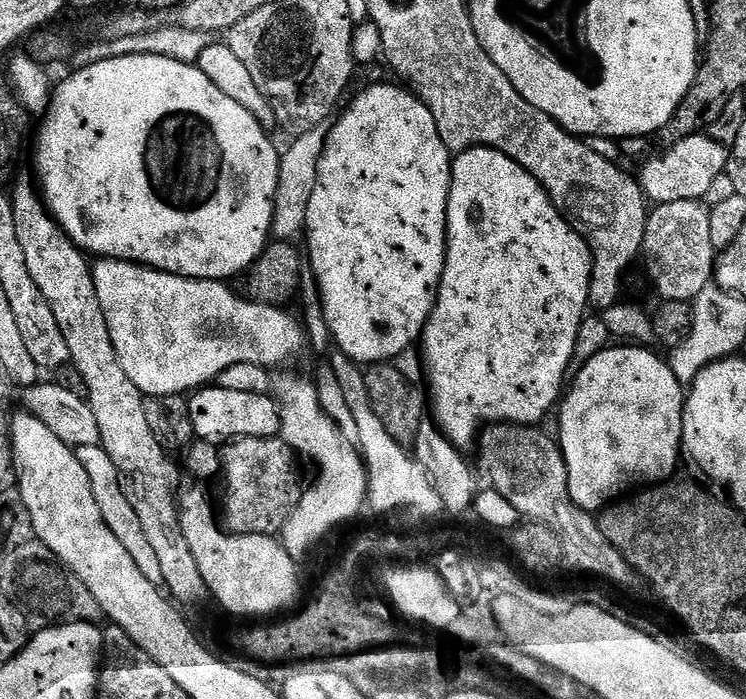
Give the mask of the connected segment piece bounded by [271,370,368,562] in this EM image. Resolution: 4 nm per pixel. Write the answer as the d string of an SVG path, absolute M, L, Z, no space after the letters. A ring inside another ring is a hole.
M280 370L273 375L271 395L280 407L280 436L301 457L309 456L316 463L320 477L316 485L303 493L298 506L292 512L282 529L284 549L293 560L302 558L323 538L327 532L335 530L339 524L352 520L363 509L368 494L368 474L364 471L364 461L359 451L342 438L342 434L318 402L318 390L311 379L296 372Z

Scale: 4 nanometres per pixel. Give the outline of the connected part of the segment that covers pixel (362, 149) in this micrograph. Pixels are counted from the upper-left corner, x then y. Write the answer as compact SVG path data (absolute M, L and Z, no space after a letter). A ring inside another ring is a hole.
M372 84L352 100L352 105L339 113L340 121L331 125L326 144L318 162L318 182L310 197L310 210L306 210L303 235L308 236L306 260L312 263L316 284L320 287L320 304L324 307L324 320L332 335L335 347L361 366L395 361L402 350L413 347L423 337L424 327L436 305L440 279L444 273L444 251L448 249L448 191L452 185L452 162L447 146L438 138L434 114L430 114L419 96L407 87L395 88L392 84Z

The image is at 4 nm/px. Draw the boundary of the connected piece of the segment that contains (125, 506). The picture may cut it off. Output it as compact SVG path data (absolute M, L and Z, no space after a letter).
M82 446L75 449L75 454L78 462L82 464L82 470L86 470L86 478L90 480L94 502L98 502L98 510L102 510L102 522L106 522L106 526L110 526L111 532L114 533L114 538L118 538L118 542L126 546L130 558L134 558L134 566L138 566L138 570L142 570L142 574L146 574L146 578L150 578L152 584L163 585L164 579L158 558L154 549L150 547L138 513L134 506L130 506L130 498L126 498L120 481L120 471L118 466L114 466L114 462L110 462L110 454L106 454L106 450L100 446Z

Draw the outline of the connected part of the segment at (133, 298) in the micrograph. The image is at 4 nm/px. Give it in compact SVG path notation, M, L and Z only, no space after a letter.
M100 258L91 265L94 278L94 290L98 290L98 302L102 305L102 314L106 314L106 326L110 330L110 342L114 342L114 350L118 354L118 362L122 362L122 370L126 370L126 378L138 386L138 390L145 397L150 396L178 396L191 393L205 386L211 385L221 374L222 370L230 370L238 362L250 362L254 366L262 366L269 370L279 369L287 360L292 360L304 346L304 332L296 325L295 320L287 316L285 309L271 304L255 304L246 300L239 291L232 292L227 283L218 280L191 280L188 276L175 276L169 272L159 272L156 268L149 268L146 264L135 264L133 260L109 260Z

